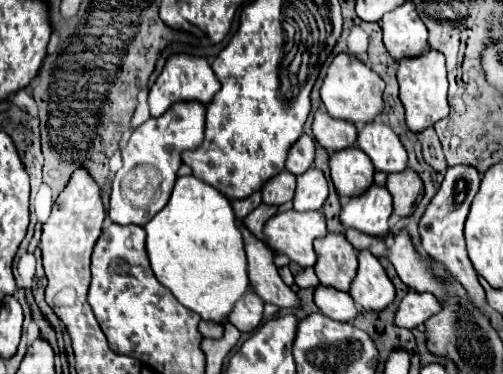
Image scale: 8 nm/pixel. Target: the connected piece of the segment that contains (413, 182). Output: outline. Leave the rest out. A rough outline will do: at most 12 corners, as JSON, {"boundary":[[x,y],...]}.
{"boundary":[[410,167],[388,173],[394,213],[408,217],[424,185]]}

